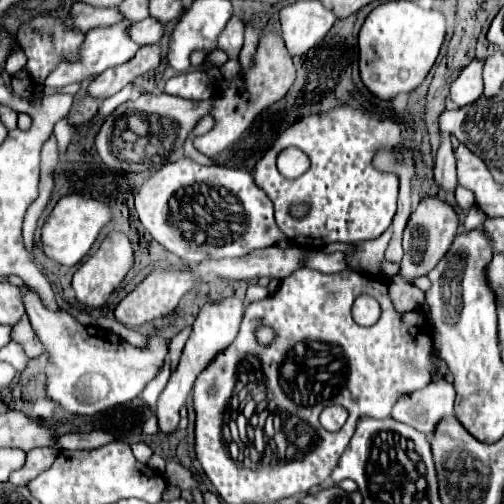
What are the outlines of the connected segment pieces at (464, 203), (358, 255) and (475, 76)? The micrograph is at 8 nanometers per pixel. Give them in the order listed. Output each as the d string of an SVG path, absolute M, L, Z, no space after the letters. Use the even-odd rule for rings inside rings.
M459 184L455 191L455 199L458 207L463 210L468 210L475 203L473 193L465 188L461 188Z
M391 230L383 232L379 238L357 244L357 252L353 256L347 254L347 262L351 268L361 268L369 274L379 274L379 264L383 260L383 252L391 240Z
M473 60L469 66L461 70L461 74L451 82L451 100L457 106L467 106L475 102L483 94L483 80L481 80L483 60Z

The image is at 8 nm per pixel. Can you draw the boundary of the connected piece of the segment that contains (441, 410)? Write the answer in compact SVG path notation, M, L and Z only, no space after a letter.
M443 378L411 396L403 396L391 416L431 438L441 420L455 416L455 386Z

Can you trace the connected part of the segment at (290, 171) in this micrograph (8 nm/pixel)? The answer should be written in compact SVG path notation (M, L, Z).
M285 148L277 158L277 168L285 178L293 180L309 170L309 158L299 148Z

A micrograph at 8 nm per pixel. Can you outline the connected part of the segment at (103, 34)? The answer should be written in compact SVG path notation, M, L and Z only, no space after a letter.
M123 20L119 24L113 24L113 26L99 26L99 28L93 28L87 32L85 36L85 42L83 42L83 52L81 52L81 60L75 62L73 66L57 66L55 72L51 72L51 76L47 78L49 84L53 84L53 88L63 88L67 84L73 84L73 82L83 82L85 78L95 78L99 76L101 72L105 72L107 68L113 68L113 66L119 66L119 64L125 64L129 62L137 50L141 48L137 42L131 40L129 36L129 28L131 28L133 22L129 20Z

